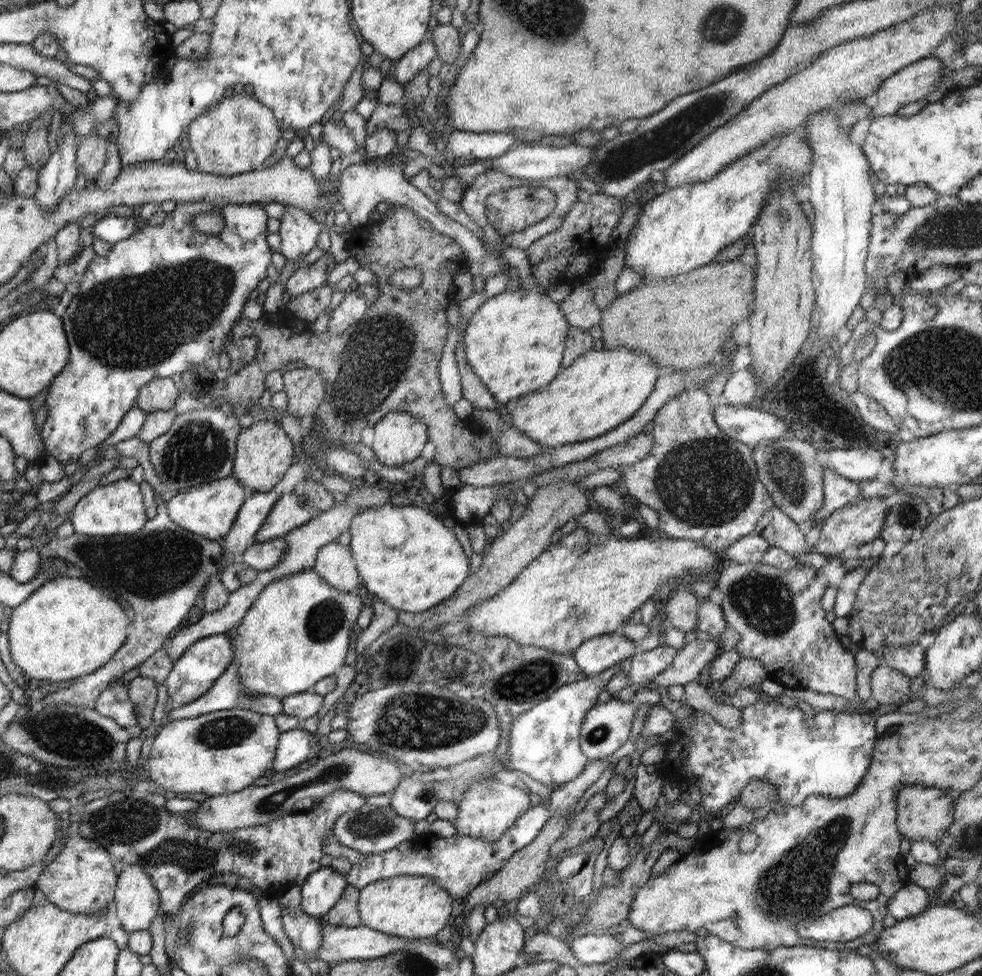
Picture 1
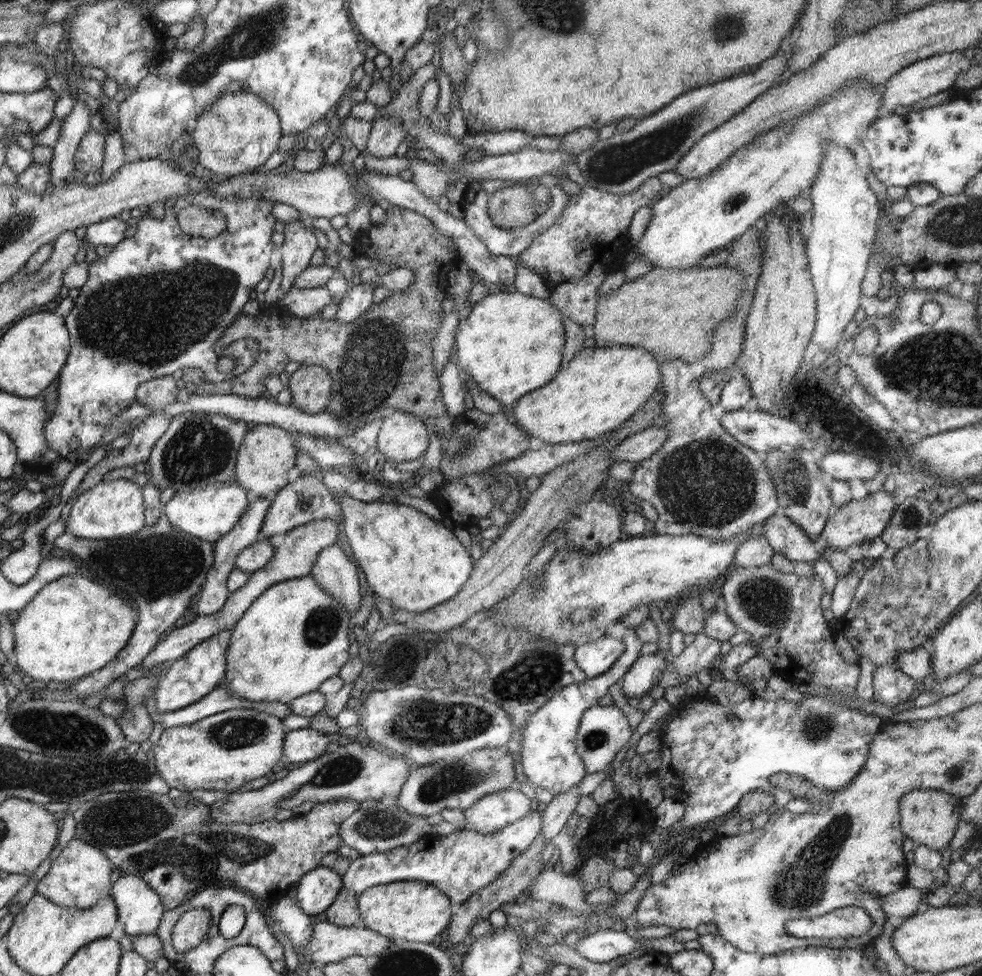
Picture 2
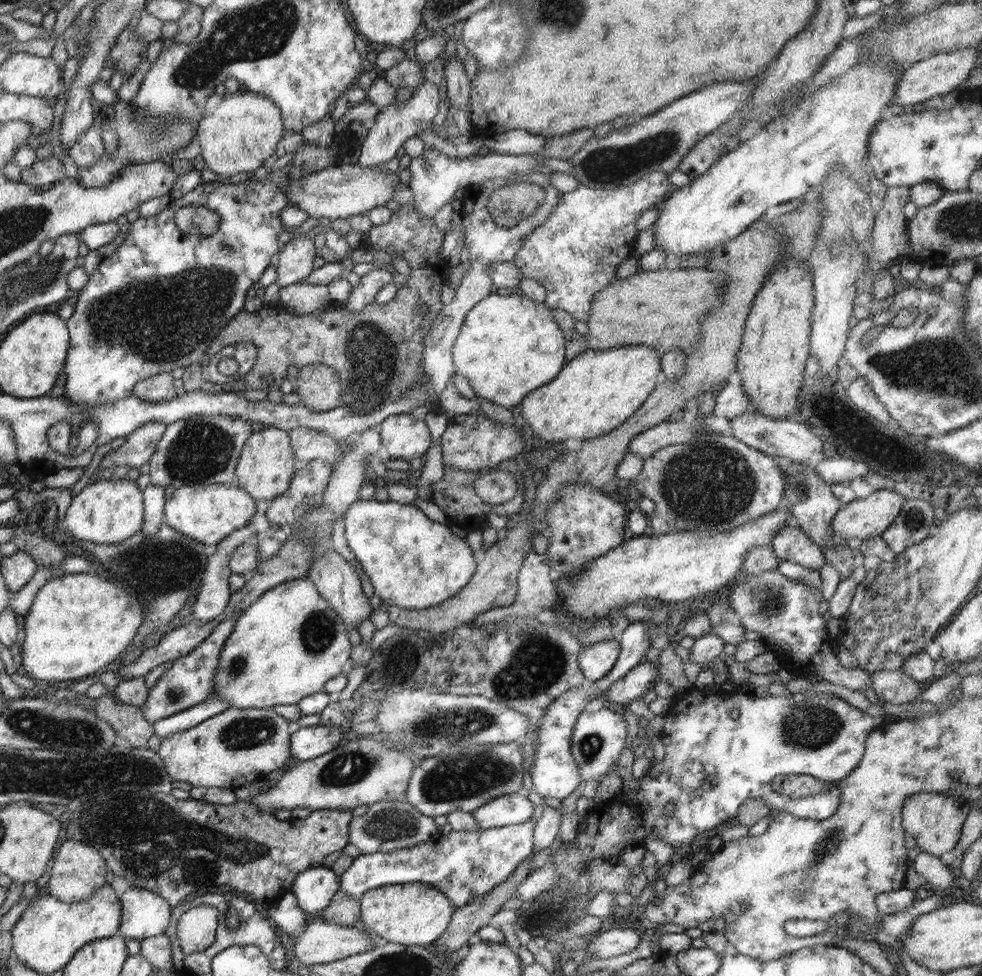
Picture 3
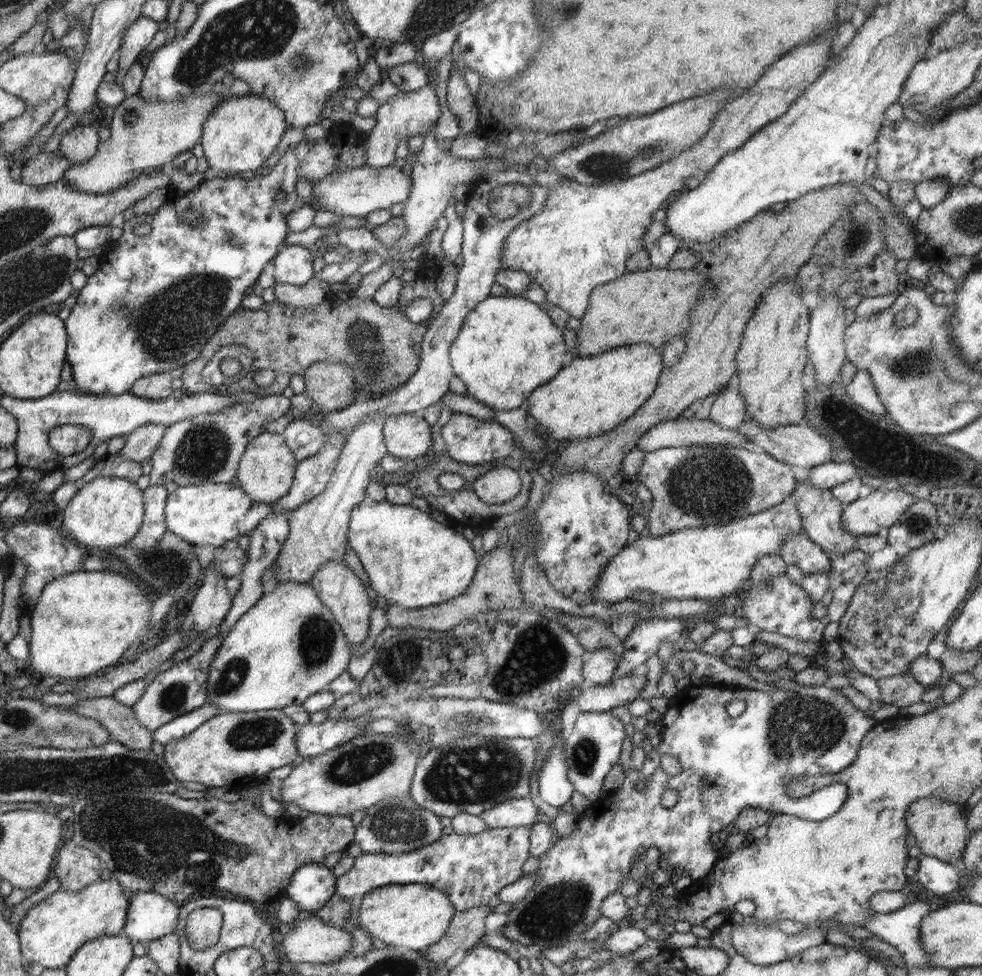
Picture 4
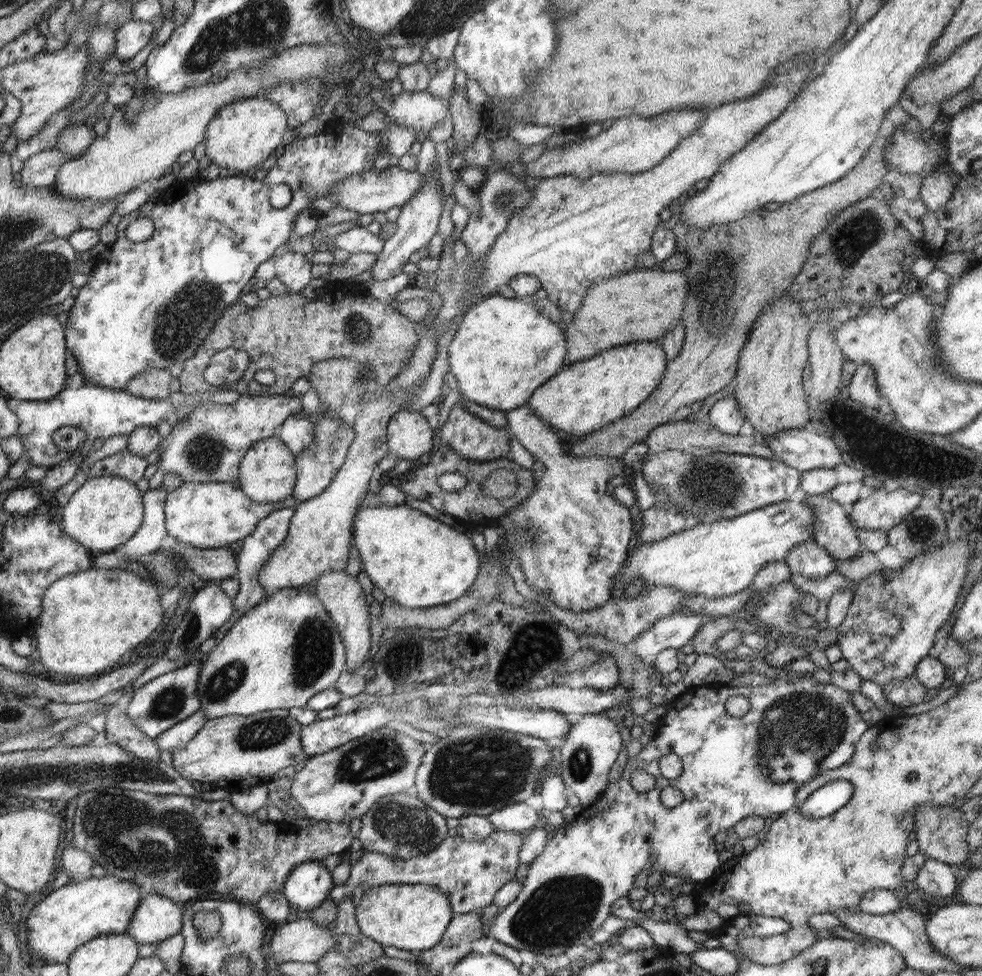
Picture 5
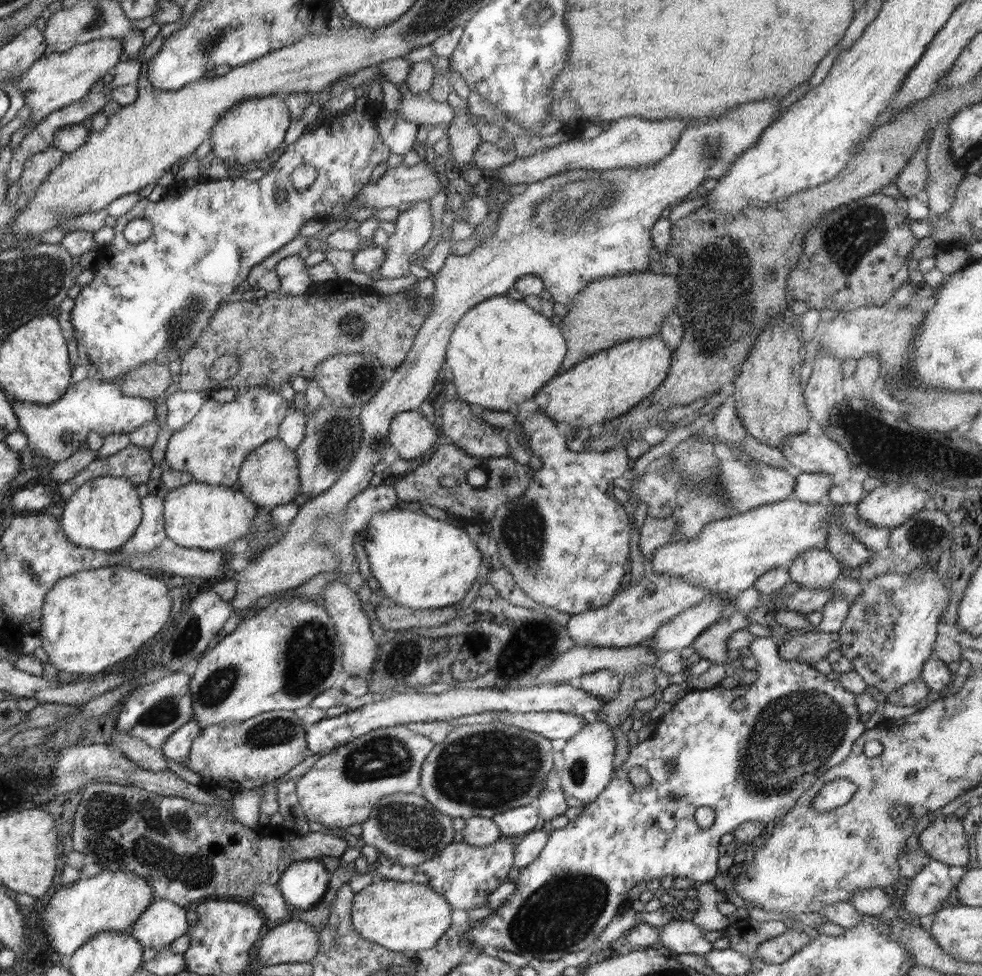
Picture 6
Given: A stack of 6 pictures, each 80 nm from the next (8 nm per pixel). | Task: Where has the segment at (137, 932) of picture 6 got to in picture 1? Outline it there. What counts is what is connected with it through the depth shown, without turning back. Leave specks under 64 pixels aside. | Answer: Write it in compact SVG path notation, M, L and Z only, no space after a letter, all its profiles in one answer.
M126 865L118 879L116 889L116 916L128 934L149 930L161 908L160 894L142 865Z

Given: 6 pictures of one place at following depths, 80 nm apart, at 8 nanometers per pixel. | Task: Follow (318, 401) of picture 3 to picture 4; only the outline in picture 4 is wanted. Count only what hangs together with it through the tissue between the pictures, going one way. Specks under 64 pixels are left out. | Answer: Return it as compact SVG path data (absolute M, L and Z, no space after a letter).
M342 362L311 364L302 374L313 410L341 410L355 398L355 382L349 366Z

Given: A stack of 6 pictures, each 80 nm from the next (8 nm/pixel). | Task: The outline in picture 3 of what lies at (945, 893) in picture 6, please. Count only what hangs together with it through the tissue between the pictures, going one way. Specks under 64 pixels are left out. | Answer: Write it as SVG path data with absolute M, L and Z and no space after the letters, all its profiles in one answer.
M920 851L913 860L913 867L919 875L927 880L927 887L936 891L949 891L954 883L954 875L950 871L951 867L943 864L940 858L929 852Z

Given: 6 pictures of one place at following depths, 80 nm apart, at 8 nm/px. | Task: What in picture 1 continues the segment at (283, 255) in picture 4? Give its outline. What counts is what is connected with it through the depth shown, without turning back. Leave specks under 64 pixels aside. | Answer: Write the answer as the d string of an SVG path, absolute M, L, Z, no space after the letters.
M286 205L286 212L279 218L278 234L281 238L280 253L288 264L298 264L317 246L318 235L328 231L326 223L314 221L306 210Z

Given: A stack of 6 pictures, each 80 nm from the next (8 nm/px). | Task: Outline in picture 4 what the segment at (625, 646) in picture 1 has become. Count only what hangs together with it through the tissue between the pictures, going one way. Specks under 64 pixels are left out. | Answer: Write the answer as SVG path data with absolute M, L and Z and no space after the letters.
M608 648L592 651L592 656L582 665L581 674L595 685L608 685L614 681L619 658Z

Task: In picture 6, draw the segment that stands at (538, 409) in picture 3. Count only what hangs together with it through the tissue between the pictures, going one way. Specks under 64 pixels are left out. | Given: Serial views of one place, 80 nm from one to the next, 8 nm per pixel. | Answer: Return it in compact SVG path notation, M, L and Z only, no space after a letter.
M660 338L634 339L616 344L610 350L576 364L570 372L556 374L533 396L534 402L538 412L543 412L554 422L564 423L568 432L612 421L635 408L664 382L672 362L671 354Z

